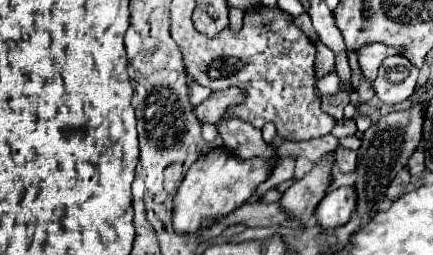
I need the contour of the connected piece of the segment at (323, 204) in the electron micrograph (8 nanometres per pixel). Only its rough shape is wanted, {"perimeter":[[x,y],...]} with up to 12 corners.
{"perimeter":[[338,187],[322,197],[314,215],[324,229],[350,221],[354,187]]}

